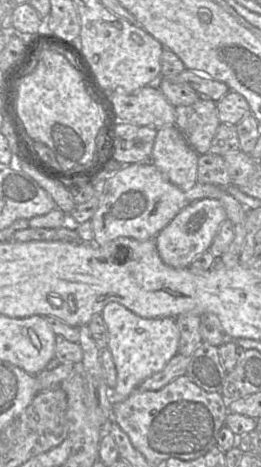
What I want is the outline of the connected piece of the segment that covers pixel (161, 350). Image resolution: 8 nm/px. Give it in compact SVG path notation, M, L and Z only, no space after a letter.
M117 302L106 304L100 315L107 326L107 349L111 352L117 371L116 385L110 389L110 399L114 404L125 400L144 380L165 367L178 353L180 334L175 319L142 318Z

